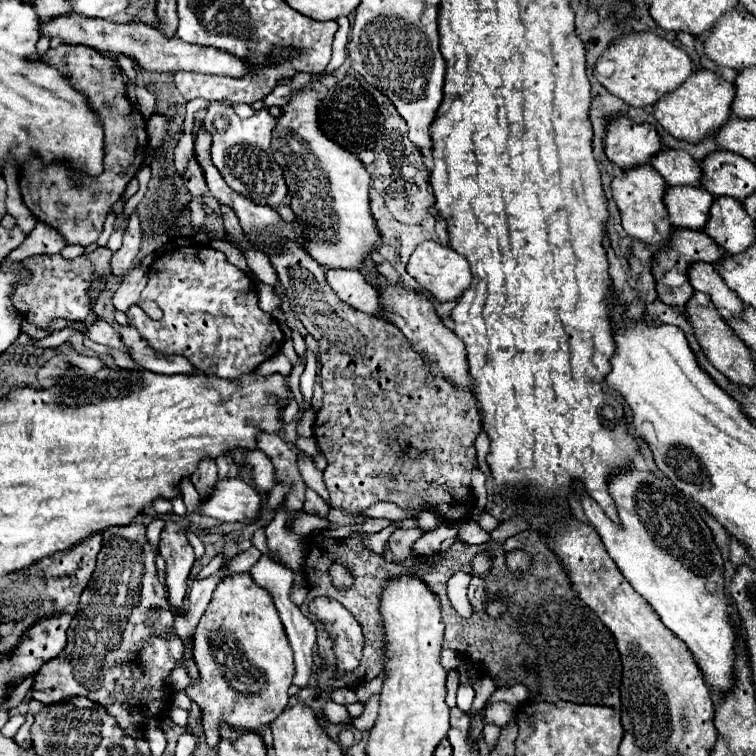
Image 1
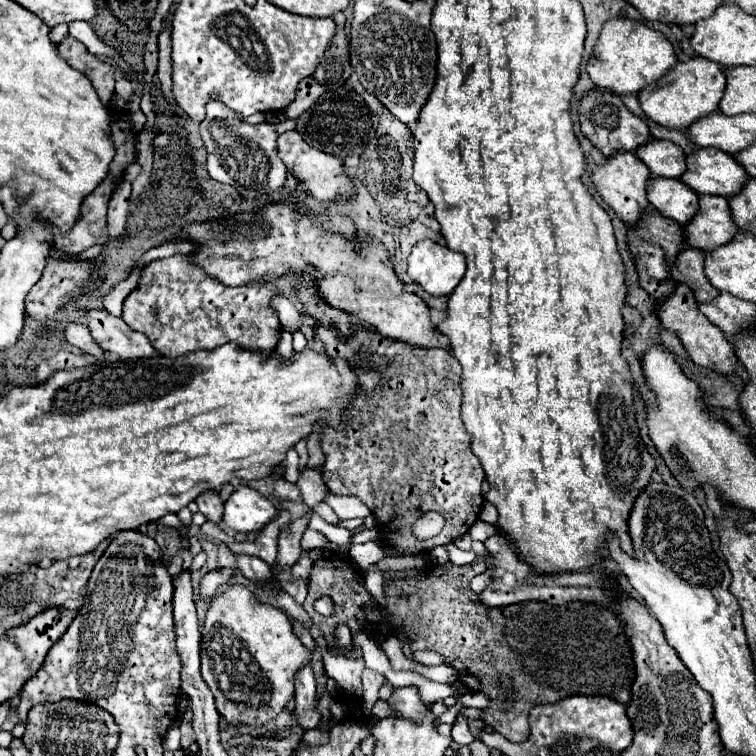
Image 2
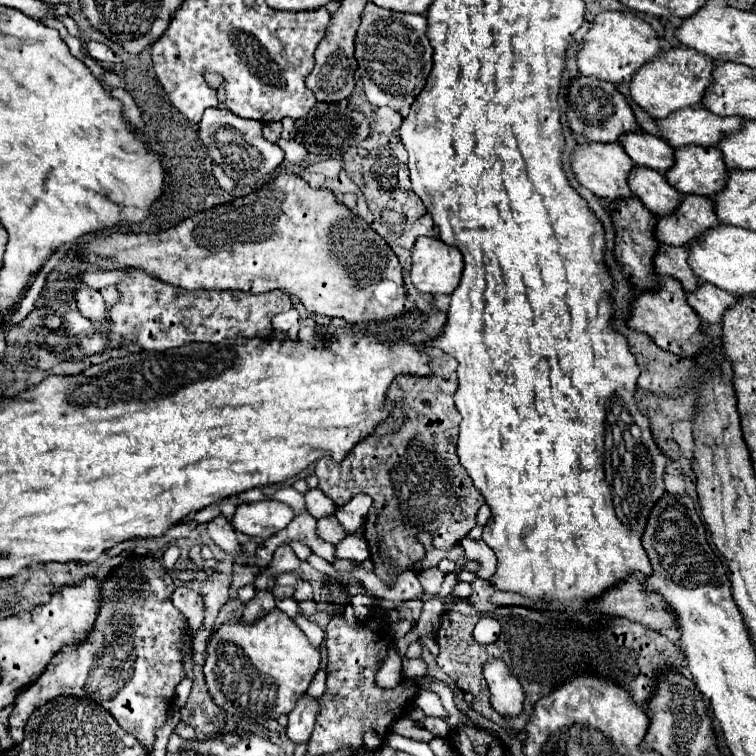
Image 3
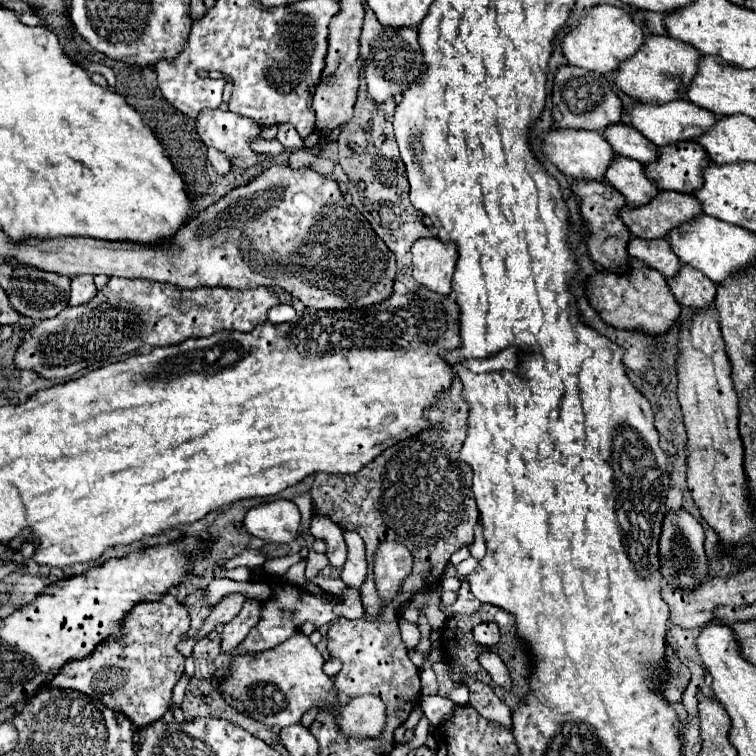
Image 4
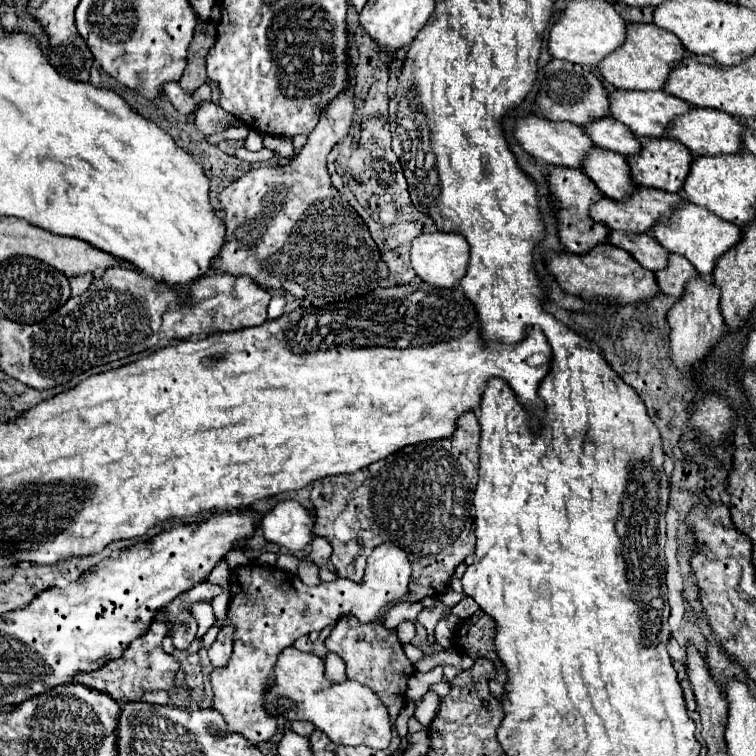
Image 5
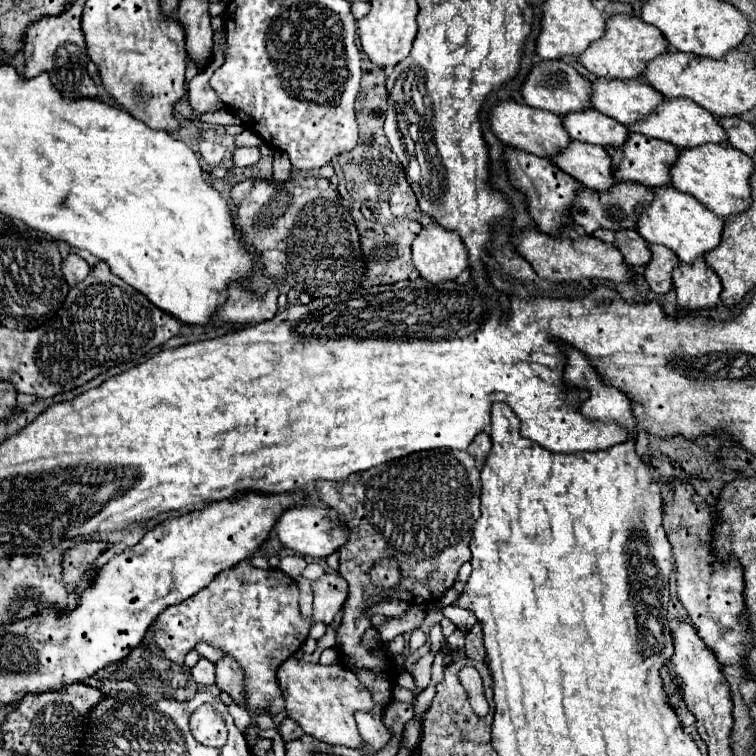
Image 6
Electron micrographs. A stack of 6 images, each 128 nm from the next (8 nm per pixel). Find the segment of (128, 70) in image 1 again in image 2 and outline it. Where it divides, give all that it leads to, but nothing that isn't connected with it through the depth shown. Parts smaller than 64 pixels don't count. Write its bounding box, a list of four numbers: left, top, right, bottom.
[68,21,117,60]

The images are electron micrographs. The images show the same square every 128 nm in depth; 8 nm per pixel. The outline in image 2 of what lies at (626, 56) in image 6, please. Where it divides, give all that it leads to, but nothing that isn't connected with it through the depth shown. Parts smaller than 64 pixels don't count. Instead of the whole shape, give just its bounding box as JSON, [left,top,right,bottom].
[640,56,726,130]

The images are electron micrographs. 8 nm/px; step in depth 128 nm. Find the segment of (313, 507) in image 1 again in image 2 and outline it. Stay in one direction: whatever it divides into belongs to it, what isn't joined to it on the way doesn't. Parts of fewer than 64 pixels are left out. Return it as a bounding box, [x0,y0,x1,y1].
[312,502,338,524]

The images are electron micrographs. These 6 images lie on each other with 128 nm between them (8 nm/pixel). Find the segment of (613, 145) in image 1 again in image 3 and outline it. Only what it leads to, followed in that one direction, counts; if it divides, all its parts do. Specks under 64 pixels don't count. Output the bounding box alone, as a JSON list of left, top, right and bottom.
[568,76,640,144]

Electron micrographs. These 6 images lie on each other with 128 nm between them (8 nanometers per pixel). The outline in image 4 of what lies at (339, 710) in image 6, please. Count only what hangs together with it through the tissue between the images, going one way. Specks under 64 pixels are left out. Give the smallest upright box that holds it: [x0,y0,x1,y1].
[216,632,384,736]

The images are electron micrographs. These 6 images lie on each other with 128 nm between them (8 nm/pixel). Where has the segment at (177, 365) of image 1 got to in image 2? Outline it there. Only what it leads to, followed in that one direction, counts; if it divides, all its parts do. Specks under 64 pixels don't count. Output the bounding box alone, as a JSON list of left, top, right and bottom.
[88,310,158,360]

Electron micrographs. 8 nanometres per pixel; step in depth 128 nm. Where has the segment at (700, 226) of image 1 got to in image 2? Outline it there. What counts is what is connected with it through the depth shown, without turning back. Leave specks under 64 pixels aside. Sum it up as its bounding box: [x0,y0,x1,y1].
[648,176,698,224]

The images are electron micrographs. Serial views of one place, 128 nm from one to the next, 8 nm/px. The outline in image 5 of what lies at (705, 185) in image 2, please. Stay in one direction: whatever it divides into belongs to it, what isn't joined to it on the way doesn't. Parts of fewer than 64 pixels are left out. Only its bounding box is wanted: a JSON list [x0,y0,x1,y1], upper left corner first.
[628,138,696,192]

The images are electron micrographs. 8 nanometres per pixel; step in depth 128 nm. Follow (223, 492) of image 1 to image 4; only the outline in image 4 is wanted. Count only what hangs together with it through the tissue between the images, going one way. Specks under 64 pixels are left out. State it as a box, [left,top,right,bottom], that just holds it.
[244,500,300,544]

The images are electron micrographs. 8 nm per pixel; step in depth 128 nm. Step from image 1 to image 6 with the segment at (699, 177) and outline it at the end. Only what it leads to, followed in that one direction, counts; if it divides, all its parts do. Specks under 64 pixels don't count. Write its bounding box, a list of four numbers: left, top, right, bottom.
[564,110,628,148]

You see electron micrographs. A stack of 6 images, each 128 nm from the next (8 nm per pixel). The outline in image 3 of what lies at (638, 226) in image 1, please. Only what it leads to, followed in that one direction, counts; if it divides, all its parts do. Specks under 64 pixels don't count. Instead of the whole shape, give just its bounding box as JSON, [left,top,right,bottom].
[572,142,634,204]

